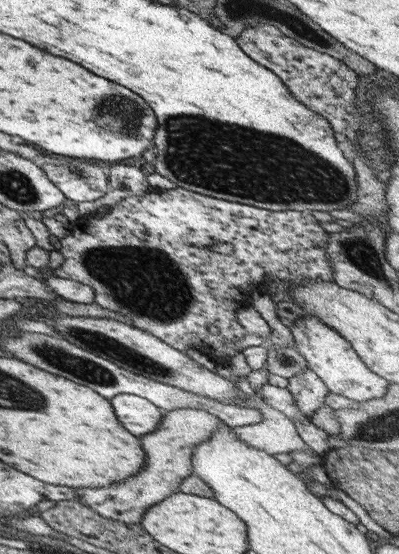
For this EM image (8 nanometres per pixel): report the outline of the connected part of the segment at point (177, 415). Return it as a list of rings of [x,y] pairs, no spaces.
[[[177,408],[163,412],[161,421],[153,432],[140,436],[146,462],[136,476],[126,478],[124,482],[116,482],[108,488],[76,488],[73,500],[86,505],[104,518],[126,524],[139,524],[147,508],[179,490],[181,480],[190,475],[193,469],[193,448],[206,442],[215,429],[221,428],[223,424],[225,422],[216,416],[200,409]]]

